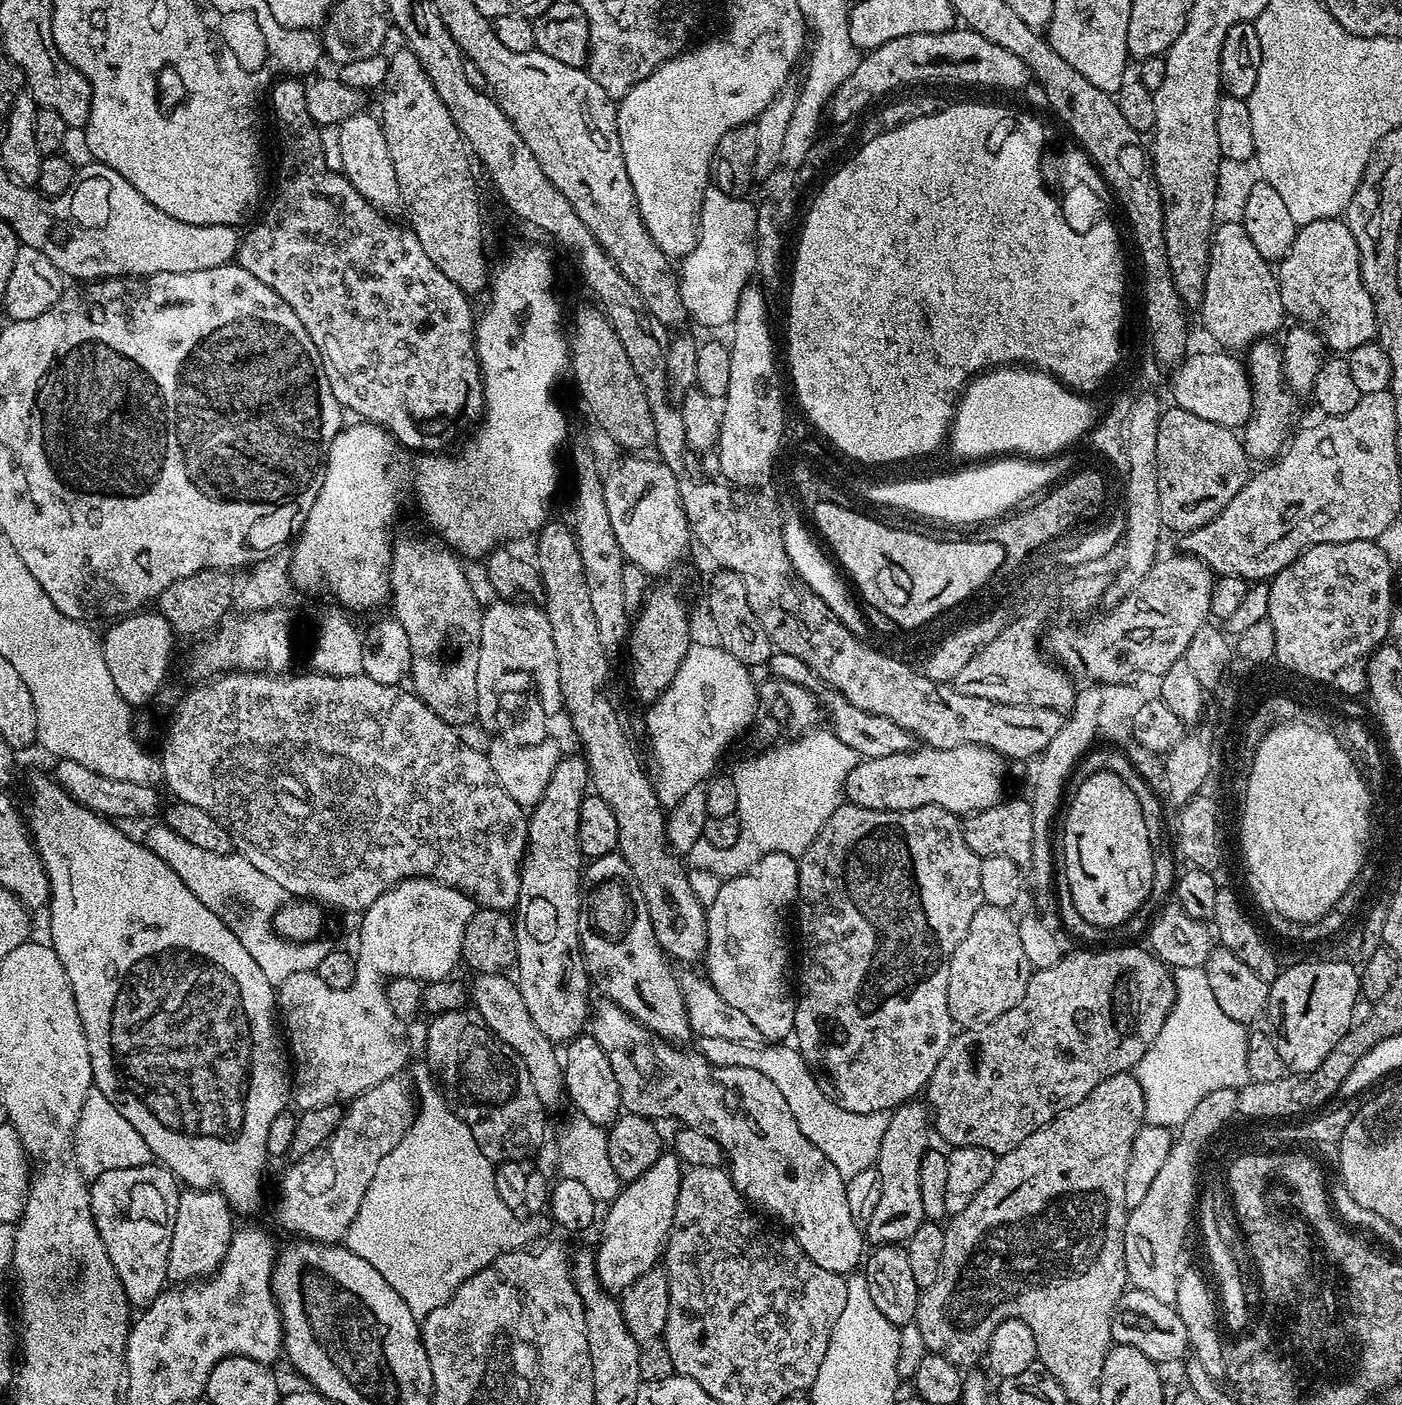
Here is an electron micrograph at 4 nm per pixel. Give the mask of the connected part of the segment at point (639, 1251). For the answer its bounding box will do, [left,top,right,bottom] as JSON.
[594,1154,682,1294]

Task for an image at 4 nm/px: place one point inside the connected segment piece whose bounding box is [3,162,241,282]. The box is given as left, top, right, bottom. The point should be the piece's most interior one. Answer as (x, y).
(102, 227)

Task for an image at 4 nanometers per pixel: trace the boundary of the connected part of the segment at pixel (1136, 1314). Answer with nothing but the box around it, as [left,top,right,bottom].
[1112,1287,1190,1366]

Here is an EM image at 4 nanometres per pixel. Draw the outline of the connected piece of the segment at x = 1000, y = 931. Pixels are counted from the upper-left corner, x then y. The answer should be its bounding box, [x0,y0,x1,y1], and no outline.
[948,904,1034,1025]

